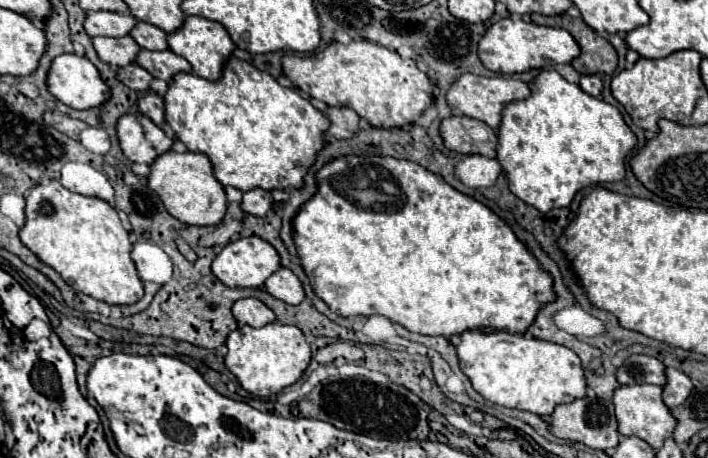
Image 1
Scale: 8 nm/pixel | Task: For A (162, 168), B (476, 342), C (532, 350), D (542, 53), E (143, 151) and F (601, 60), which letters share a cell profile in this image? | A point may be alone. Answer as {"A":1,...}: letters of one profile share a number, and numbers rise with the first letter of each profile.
{"A":1,"B":2,"C":2,"D":3,"E":4,"F":5}

